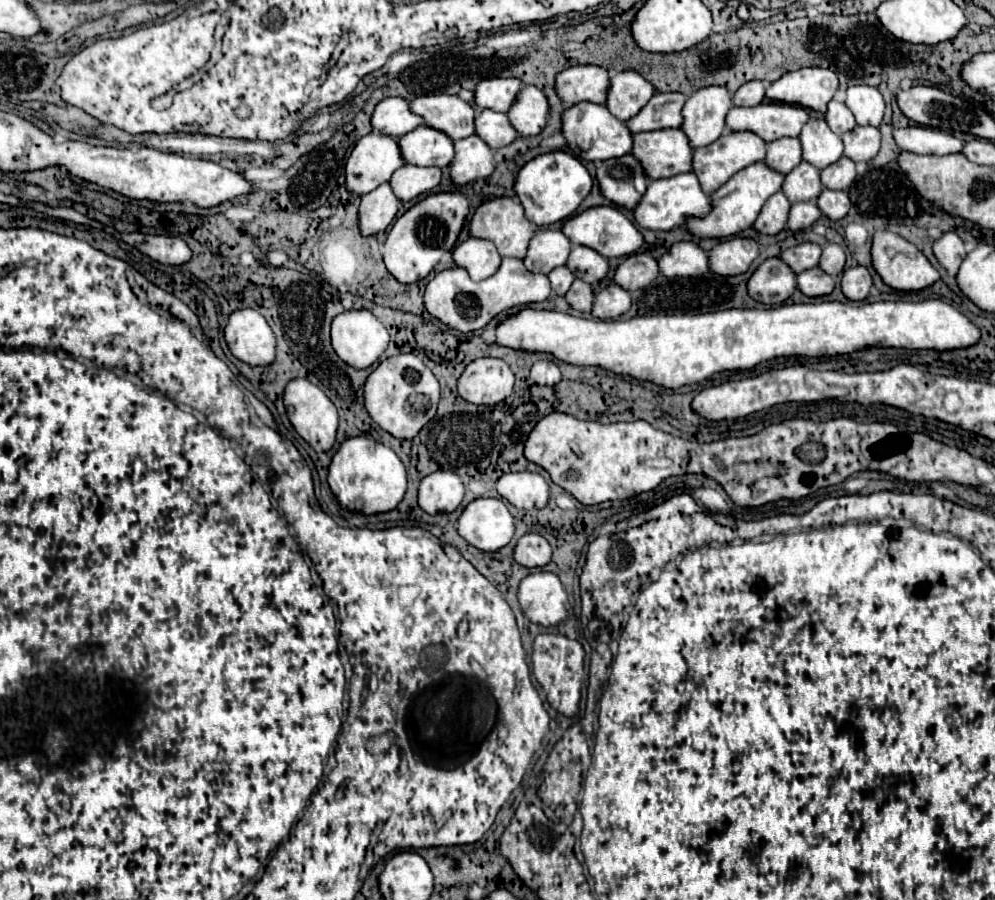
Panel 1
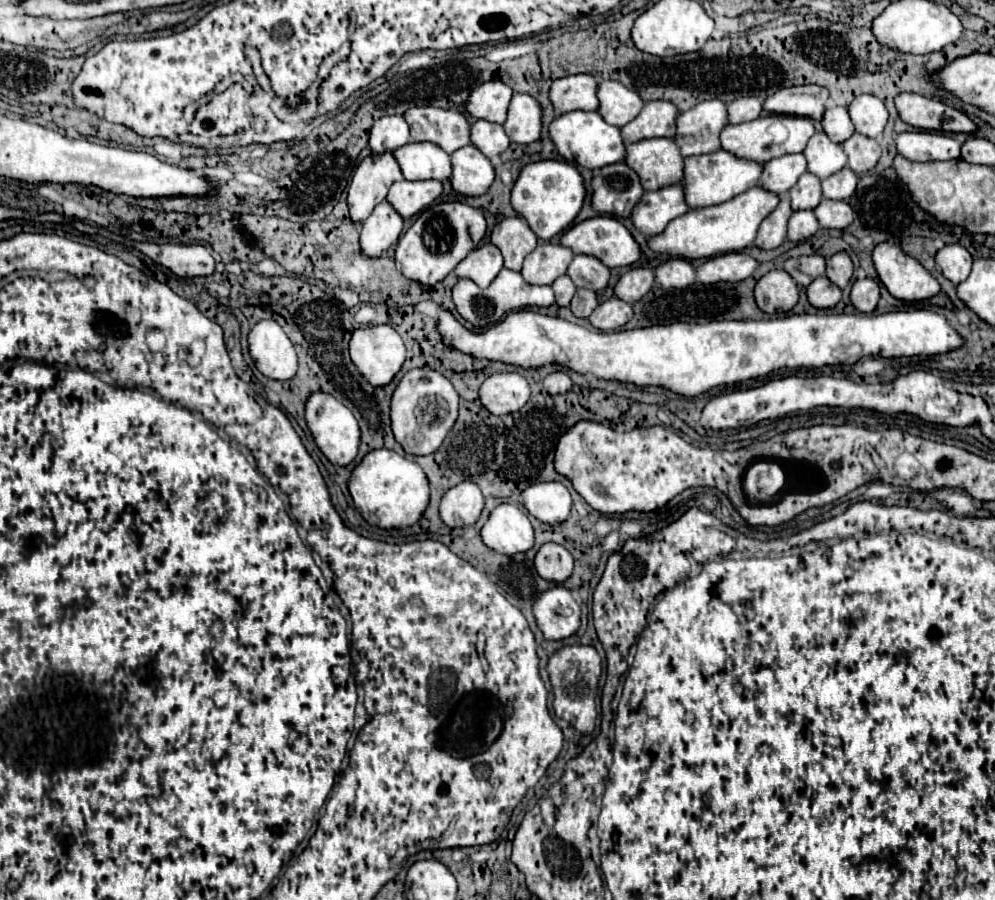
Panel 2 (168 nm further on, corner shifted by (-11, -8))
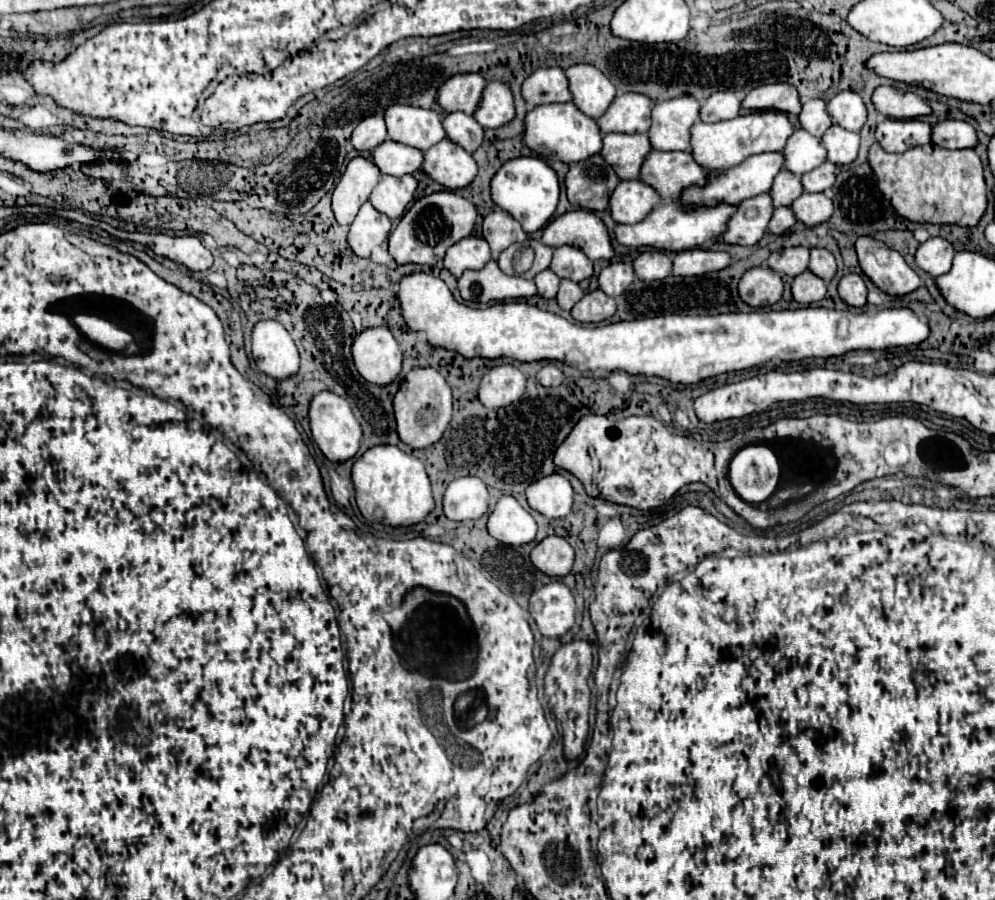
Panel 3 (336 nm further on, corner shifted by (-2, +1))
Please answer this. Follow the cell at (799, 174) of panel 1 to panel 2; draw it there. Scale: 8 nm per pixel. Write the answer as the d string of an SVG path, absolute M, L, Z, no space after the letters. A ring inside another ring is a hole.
M806 172L800 176L800 180L790 188L790 200L792 210L806 210L816 208L822 200L822 182L818 176Z

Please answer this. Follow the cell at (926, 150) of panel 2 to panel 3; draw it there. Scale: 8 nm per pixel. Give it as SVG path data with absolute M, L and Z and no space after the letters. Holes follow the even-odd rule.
M883 119L877 123L875 139L889 153L903 153L911 147L931 143L931 125L917 119Z

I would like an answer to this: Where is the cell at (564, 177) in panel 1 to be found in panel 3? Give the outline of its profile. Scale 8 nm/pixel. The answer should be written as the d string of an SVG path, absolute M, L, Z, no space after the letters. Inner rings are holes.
M517 157L501 165L491 179L491 199L505 213L513 215L525 233L539 231L553 215L559 203L559 181L555 171L539 157Z

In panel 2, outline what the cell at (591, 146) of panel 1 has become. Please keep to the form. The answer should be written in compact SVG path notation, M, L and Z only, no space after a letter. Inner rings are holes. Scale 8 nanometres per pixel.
M568 112L564 116L558 116L552 124L550 124L550 136L552 142L558 150L558 154L572 162L578 164L582 168L604 168L606 164L618 164L626 160L626 144L622 140L620 128L608 124L606 120L602 120L602 116L598 112Z

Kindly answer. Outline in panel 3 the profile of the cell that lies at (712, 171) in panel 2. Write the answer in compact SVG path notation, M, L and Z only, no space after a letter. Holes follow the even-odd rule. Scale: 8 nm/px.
M649 151L645 163L641 163L639 179L649 183L661 195L663 203L669 203L681 195L689 185L705 185L709 171L699 167L689 151Z

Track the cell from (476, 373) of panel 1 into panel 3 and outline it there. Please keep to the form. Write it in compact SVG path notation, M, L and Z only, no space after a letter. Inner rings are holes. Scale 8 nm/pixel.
M513 365L493 367L479 385L479 399L489 409L501 409L515 403L525 393L525 375Z

